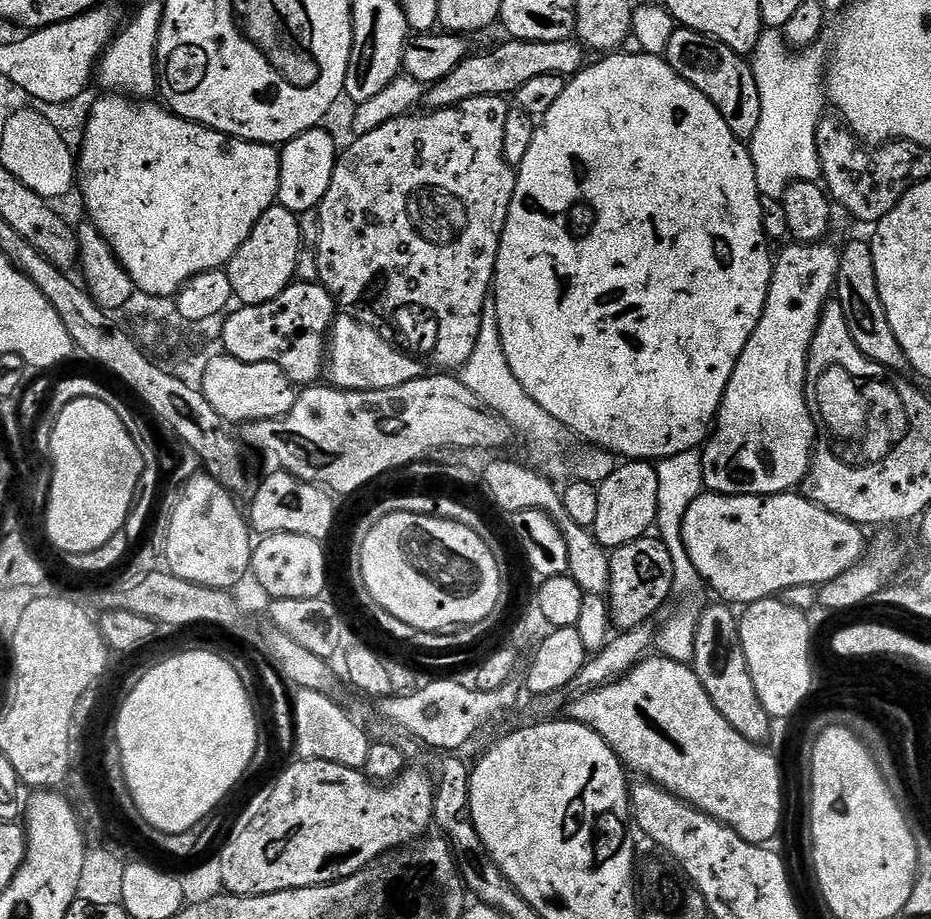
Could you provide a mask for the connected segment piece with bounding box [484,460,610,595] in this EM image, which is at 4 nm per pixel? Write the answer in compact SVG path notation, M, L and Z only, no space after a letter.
M496 460L493 464L486 465L484 468L485 490L492 495L493 502L505 514L525 512L528 508L547 514L556 523L558 530L562 530L562 534L566 538L567 575L572 576L574 582L578 582L578 586L584 593L605 595L610 582L609 553L596 541L595 535L589 529L578 526L578 522L574 522L574 518L570 518L570 514L566 514L561 489L555 488L552 485L555 483L543 471L537 470L527 463L524 464L519 464L516 460Z

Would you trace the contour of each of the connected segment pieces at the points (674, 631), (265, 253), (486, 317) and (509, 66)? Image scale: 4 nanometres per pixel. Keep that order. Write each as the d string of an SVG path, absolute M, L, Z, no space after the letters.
M691 448L682 454L674 454L670 458L656 464L658 474L658 510L656 511L655 531L658 539L670 550L670 562L674 562L674 582L672 596L680 601L676 609L668 616L668 621L659 625L655 651L661 656L670 658L679 664L691 665L695 658L695 634L698 631L700 613L706 607L704 579L694 570L694 562L690 562L690 554L686 550L686 542L682 542L682 522L686 518L686 510L690 510L690 502L705 491L704 486L704 453Z
M279 206L265 210L250 230L246 242L238 246L234 258L226 265L232 295L241 305L270 302L293 283L298 254L302 247L300 221L297 213Z
M485 310L482 314L482 326L474 342L474 352L464 363L462 379L490 411L496 413L513 433L516 431L524 439L528 447L527 459L549 477L564 476L568 480L585 480L599 486L603 480L610 478L612 469L617 467L618 460L613 453L595 446L581 446L562 422L546 414L546 410L542 410L542 406L538 406L538 402L526 394L526 390L514 378L514 370L510 370L510 362L506 362L500 331L496 329L495 311Z
M505 39L505 44L492 48L489 52L469 54L446 78L431 85L423 93L422 104L425 109L449 108L455 104L466 102L470 98L483 96L511 97L526 82L539 78L542 74L554 74L571 78L585 67L586 49L583 44L575 39L562 42L534 42L533 40Z

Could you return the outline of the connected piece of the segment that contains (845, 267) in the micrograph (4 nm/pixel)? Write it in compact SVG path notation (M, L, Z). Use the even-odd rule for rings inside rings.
M867 239L852 240L839 253L840 265L834 296L846 314L846 326L850 326L850 338L854 338L854 346L858 346L858 350L862 350L866 358L891 368L894 372L903 373L909 367L909 362L902 350L902 342L898 342L894 330L890 330L890 322L878 294L878 274L874 274L871 243Z

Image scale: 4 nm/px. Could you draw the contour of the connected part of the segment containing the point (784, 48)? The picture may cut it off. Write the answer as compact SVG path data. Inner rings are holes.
M765 30L758 38L758 46L751 54L750 63L762 102L762 118L758 118L758 130L754 130L750 141L754 178L758 182L761 197L780 198L794 182L821 179L816 131L820 117L826 112L824 108L824 52L820 46L813 46L797 54L784 39L783 31Z

